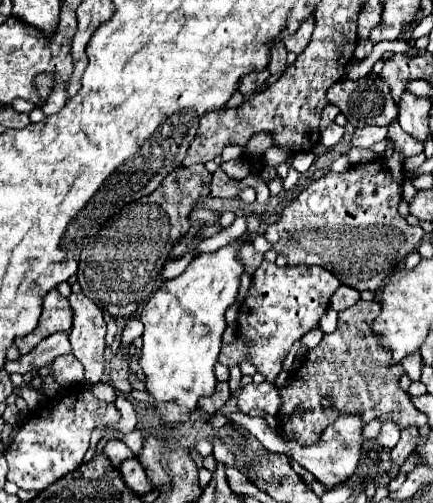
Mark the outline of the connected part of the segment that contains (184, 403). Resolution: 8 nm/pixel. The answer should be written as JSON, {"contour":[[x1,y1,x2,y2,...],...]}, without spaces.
{"contour":[[247,217,247,233,241,239,227,243,225,247,221,247,215,253,197,255,179,277,163,281,163,285,157,289,157,293,153,293,153,297,141,311,141,321,145,325,145,331,141,337,143,339,141,369,147,375,145,385,157,403,157,409,161,413,161,423,167,427,187,421,189,415,195,411,197,401,203,395,213,393,213,389,215,389,217,379,215,379,213,367,217,363,217,355,221,349,221,335,227,327,225,313,235,303,239,285,241,285,241,275,245,273,245,265,239,261,237,255,239,255,239,249,243,247,243,243,249,241,253,235,257,235,257,231,259,231,259,219]]}

